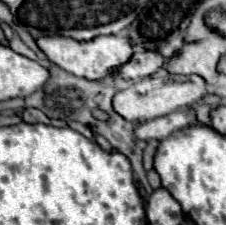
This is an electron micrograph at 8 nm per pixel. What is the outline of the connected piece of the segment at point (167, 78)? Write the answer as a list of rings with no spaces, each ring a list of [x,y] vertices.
[[[150,75],[142,81],[135,82],[133,79],[115,78],[114,82],[117,86],[116,95],[114,95],[114,111],[124,117],[126,121],[148,121],[154,117],[162,117],[168,115],[172,111],[184,109],[190,103],[202,99],[206,95],[206,83],[202,83],[202,79],[198,79],[198,75]]]

